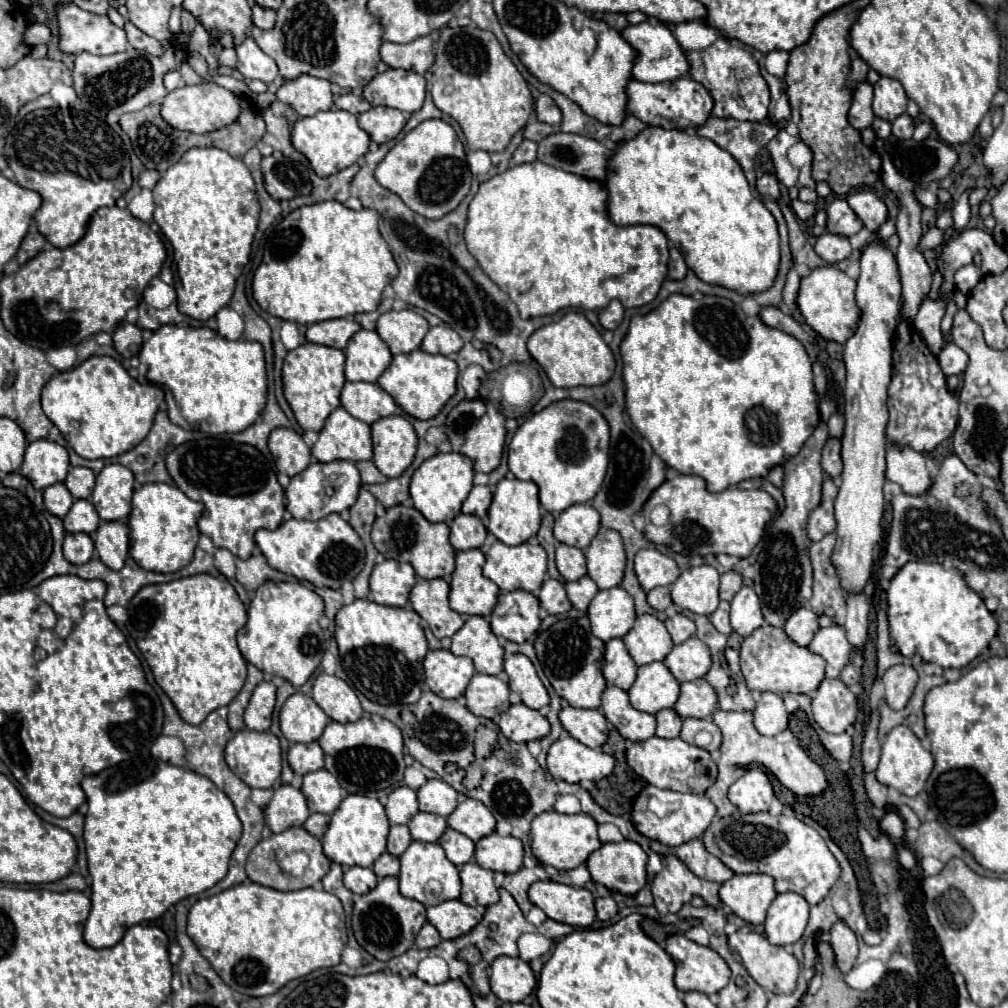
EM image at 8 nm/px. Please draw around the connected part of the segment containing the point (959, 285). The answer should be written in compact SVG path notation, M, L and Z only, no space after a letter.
M973 263L971 265L963 265L961 269L957 269L957 273L955 273L955 289L957 291L961 291L963 295L969 295L971 293L971 289L981 281L981 277L983 277L983 273L981 273L981 269L977 269Z

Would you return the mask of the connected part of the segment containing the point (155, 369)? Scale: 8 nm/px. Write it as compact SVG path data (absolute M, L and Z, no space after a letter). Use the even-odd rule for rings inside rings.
M161 325L139 353L139 383L155 383L165 389L165 403L169 419L183 429L197 429L203 433L239 433L245 431L261 415L267 403L267 369L263 345L257 341L229 341L209 327L179 327Z

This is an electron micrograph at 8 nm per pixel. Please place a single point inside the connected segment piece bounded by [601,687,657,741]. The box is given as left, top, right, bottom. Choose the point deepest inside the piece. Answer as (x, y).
(634, 725)

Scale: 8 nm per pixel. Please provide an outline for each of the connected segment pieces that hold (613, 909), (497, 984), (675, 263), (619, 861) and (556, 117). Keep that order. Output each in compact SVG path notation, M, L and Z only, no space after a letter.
M607 897L607 899L597 899L597 901L595 901L595 907L597 907L597 917L599 917L601 921L607 921L607 919L615 917L615 913L617 913L617 903L615 903L611 897Z
M497 957L491 963L491 991L509 1003L523 1001L537 985L529 963L519 957Z
M671 247L671 259L669 259L669 279L683 279L687 273L687 265L683 255Z
M627 839L619 843L603 843L587 859L587 869L593 881L623 895L635 895L643 889L647 883L645 865L647 853Z
M541 95L535 103L535 115L539 121L543 123L549 123L553 127L559 127L561 123L561 109L555 105L555 101L549 97L549 95Z

